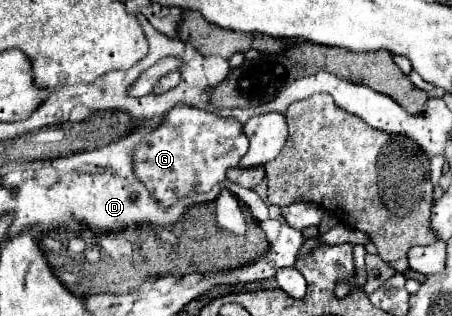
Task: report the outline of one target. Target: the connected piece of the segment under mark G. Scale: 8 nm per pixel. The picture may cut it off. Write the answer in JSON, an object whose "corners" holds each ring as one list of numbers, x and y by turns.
{"corners":[[179,102,171,106,163,122,133,148,133,172,141,184,149,188,153,200,159,202,161,208,169,208,187,194,209,192,215,184,225,180,227,170,239,164,247,148,249,140,239,120,221,118]]}

